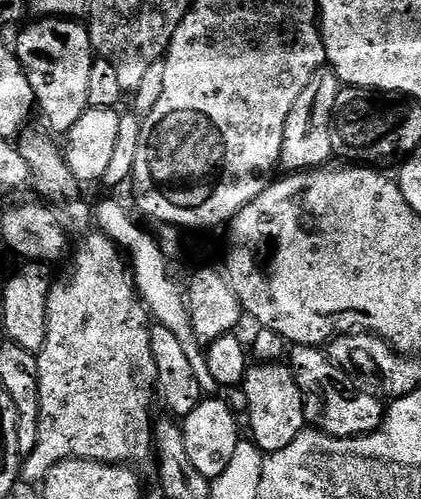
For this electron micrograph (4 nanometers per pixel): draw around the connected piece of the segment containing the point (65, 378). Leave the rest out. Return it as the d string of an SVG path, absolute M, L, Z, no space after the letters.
M94 231L79 245L79 250L75 253L75 266L71 269L68 277L63 277L54 282L49 295L49 311L47 312L47 334L43 350L37 355L39 358L39 442L33 451L26 454L21 461L21 477L25 482L35 481L41 483L49 471L62 461L69 458L85 459L86 461L100 461L106 465L125 465L140 467L148 460L152 460L155 452L155 426L153 416L151 417L151 393L147 390L147 385L154 386L155 360L151 354L151 325L149 324L149 313L139 294L136 292L135 278L128 262L123 262L124 254L120 247L110 240L102 231Z

